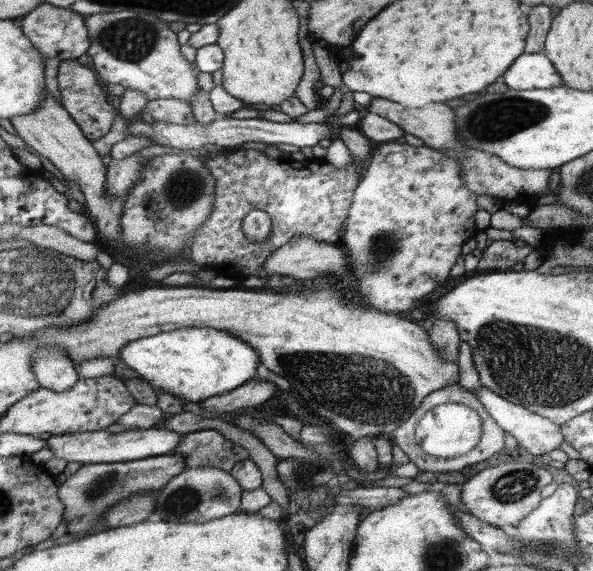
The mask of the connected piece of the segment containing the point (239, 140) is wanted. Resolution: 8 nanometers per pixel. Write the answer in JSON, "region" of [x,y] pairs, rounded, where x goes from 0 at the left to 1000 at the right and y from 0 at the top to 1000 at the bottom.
{"region":[[[364,208],[354,219],[337,219],[337,215],[324,215],[324,219],[283,219],[283,215],[239,215],[239,212],[219,212],[212,215],[212,226],[219,236],[243,236],[250,243],[256,243],[263,254],[287,254],[297,261],[341,261],[341,254],[347,250],[361,250],[371,257],[401,257],[415,247],[438,247],[438,250],[486,250],[486,254],[499,254],[499,257],[530,257],[540,247],[553,243],[563,247],[573,240],[570,226],[556,219],[556,212],[550,215],[462,215],[452,208]]]}

